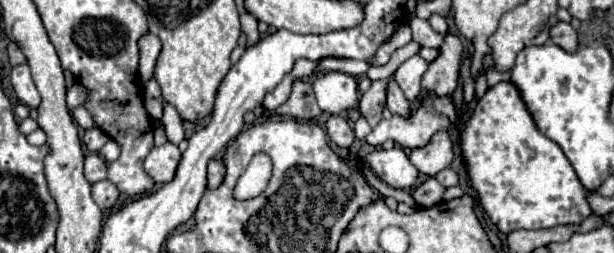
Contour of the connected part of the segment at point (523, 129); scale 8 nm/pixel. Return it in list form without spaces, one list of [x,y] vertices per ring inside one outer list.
[[[510,82],[496,84],[476,104],[476,110],[466,122],[466,128],[462,128],[460,148],[468,162],[468,176],[478,192],[480,204],[484,206],[490,220],[498,226],[500,232],[510,234],[522,228],[540,230],[540,228],[554,228],[560,224],[580,224],[584,218],[592,214],[586,202],[586,190],[580,184],[572,164],[564,156],[562,148],[536,128],[518,90]]]

